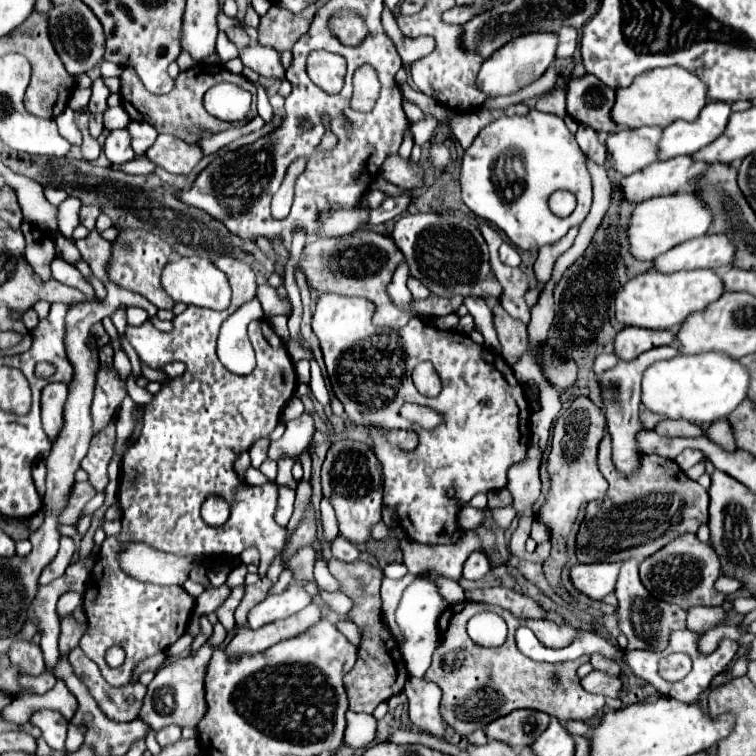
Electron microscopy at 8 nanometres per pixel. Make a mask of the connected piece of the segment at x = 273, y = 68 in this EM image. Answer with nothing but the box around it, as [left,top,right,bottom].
[241,42,285,78]

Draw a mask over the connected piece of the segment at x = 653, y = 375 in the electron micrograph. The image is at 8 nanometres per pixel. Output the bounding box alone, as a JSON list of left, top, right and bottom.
[643,354,749,424]

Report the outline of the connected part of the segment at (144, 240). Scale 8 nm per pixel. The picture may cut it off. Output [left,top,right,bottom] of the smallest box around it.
[109,230,175,310]

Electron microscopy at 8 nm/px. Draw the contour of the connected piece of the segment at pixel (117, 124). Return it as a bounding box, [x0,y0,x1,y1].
[105,106,129,130]

